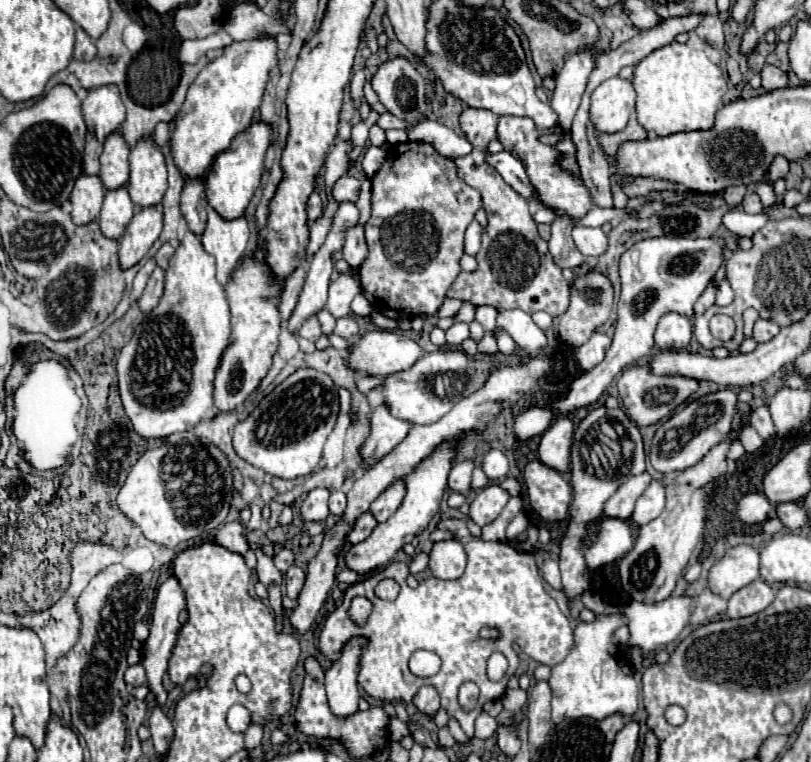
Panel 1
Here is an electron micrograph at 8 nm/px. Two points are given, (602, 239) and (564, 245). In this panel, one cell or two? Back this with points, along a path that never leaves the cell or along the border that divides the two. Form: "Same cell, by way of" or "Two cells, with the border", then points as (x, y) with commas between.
Two cells, with the border (575, 225), (575, 228), (572, 230), (572, 238), (574, 239), (574, 244), (576, 244), (578, 250), (580, 250), (580, 252), (588, 259), (588, 261)

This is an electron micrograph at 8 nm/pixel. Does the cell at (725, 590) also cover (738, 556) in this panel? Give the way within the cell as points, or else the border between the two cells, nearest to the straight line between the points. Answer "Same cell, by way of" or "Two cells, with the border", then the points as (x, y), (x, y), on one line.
Same cell, by way of (727, 572)

